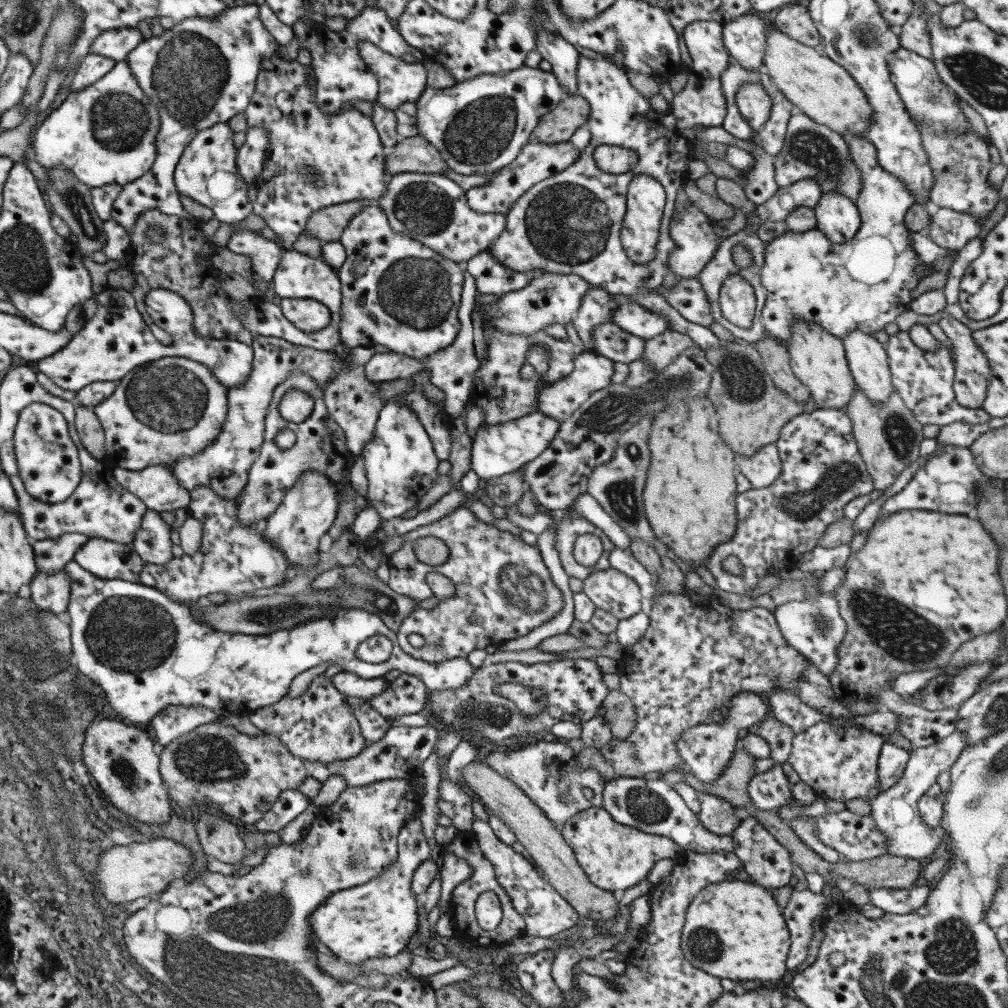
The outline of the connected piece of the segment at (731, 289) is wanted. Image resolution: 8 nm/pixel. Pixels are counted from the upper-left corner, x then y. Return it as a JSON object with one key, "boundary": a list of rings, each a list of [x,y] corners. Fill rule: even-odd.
{"boundary":[[[739,274],[729,276],[719,292],[719,308],[721,314],[741,328],[751,328],[753,314],[755,314],[757,298],[753,286],[745,282]]]}

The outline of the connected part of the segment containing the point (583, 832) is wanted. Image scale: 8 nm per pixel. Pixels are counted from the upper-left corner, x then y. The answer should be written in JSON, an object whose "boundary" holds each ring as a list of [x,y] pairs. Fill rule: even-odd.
{"boundary":[[[589,808],[571,816],[571,820],[563,824],[561,836],[573,850],[577,866],[583,870],[583,874],[591,880],[591,884],[605,892],[625,892],[627,888],[647,880],[655,862],[663,858],[673,860],[681,852],[681,848],[665,836],[653,836],[637,828],[617,824],[603,808]]]}

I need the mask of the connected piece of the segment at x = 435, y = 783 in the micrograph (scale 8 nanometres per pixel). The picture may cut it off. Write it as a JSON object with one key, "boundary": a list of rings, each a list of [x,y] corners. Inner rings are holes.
{"boundary":[[[431,754],[423,762],[421,772],[423,772],[421,776],[425,778],[425,794],[423,794],[423,798],[419,798],[421,804],[417,806],[417,816],[423,824],[423,834],[427,836],[427,842],[431,846],[431,860],[435,862],[437,868],[441,868],[443,866],[443,848],[437,846],[433,840],[433,830],[437,828],[437,814],[441,814],[439,806],[437,806],[441,776],[439,776],[439,764],[437,764],[435,754]]]}

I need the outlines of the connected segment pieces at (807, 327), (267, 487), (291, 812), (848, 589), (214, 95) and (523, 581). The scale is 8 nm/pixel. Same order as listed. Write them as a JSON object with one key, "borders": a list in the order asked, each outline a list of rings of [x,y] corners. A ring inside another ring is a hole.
{"borders":[[[[795,322],[791,342],[785,346],[789,352],[789,364],[793,376],[807,390],[817,410],[845,410],[845,406],[855,396],[855,390],[859,388],[855,386],[855,380],[849,372],[843,342],[831,336],[829,332],[825,332],[823,328],[817,328],[817,324]]],[[[299,368],[291,370],[289,376],[283,378],[283,382],[279,382],[271,392],[273,400],[269,402],[267,416],[263,420],[265,440],[261,444],[261,452],[259,452],[255,464],[251,464],[251,468],[247,472],[247,484],[237,498],[237,516],[235,518],[237,518],[237,526],[241,526],[241,528],[249,528],[249,526],[255,526],[259,522],[265,522],[279,508],[287,490],[291,490],[297,484],[297,480],[301,480],[301,476],[307,472],[317,472],[317,474],[325,476],[327,480],[331,480],[337,488],[337,500],[339,502],[343,498],[341,492],[343,492],[345,484],[351,484],[351,476],[347,476],[347,474],[351,472],[351,466],[353,466],[357,456],[353,456],[353,452],[349,452],[343,430],[329,416],[325,400],[323,400],[323,390],[319,388],[319,384],[301,372],[305,372],[305,370],[299,370]],[[291,388],[299,388],[301,392],[313,396],[313,412],[301,424],[287,424],[285,420],[279,418],[279,412],[277,412],[277,402],[279,402],[281,394],[285,394]],[[285,428],[295,434],[295,442],[291,448],[279,450],[275,446],[275,436]]],[[[285,790],[279,794],[279,798],[271,804],[271,808],[253,822],[255,832],[281,832],[291,820],[295,820],[305,808],[309,806],[309,800],[301,796],[299,790]]],[[[905,510],[905,512],[895,512],[887,516],[885,520],[877,522],[867,538],[867,544],[853,554],[847,564],[845,564],[845,578],[839,588],[835,588],[833,598],[839,606],[839,616],[847,626],[843,644],[839,646],[839,666],[835,674],[829,678],[831,688],[833,688],[833,698],[837,704],[849,706],[855,700],[877,700],[875,690],[877,688],[889,688],[891,680],[899,674],[909,674],[909,672],[921,672],[921,670],[935,670],[939,666],[945,666],[951,654],[967,640],[973,640],[975,636],[995,632],[1007,622],[1007,602],[1005,594],[1001,590],[1001,580],[997,574],[997,546],[989,538],[989,534],[981,528],[981,524],[973,518],[965,516],[947,516],[939,512],[925,512],[925,510]]],[[[245,4],[245,6],[227,6],[223,12],[215,16],[193,16],[177,22],[171,30],[165,30],[159,38],[149,38],[139,42],[129,54],[127,62],[131,68],[131,74],[135,76],[141,90],[151,98],[155,108],[159,110],[159,134],[155,136],[155,150],[157,158],[143,176],[137,180],[121,186],[119,198],[115,198],[111,208],[111,220],[125,226],[127,230],[133,228],[133,222],[137,220],[139,212],[157,208],[159,212],[171,216],[189,216],[179,204],[179,192],[173,186],[173,170],[175,164],[185,150],[185,146],[191,142],[191,138],[201,132],[201,128],[211,128],[213,124],[225,124],[233,116],[241,114],[253,92],[257,74],[261,70],[261,62],[269,58],[277,58],[277,40],[265,30],[263,22],[259,20],[259,6],[257,4]]],[[[465,506],[455,508],[451,514],[441,516],[431,524],[423,524],[407,532],[403,538],[405,540],[399,550],[387,558],[389,590],[419,604],[435,600],[435,594],[423,582],[427,572],[439,572],[455,586],[455,594],[451,598],[439,600],[429,610],[415,608],[399,626],[399,648],[413,660],[439,664],[453,658],[467,658],[473,650],[491,650],[491,640],[509,642],[519,636],[527,636],[535,626],[551,620],[561,608],[559,592],[551,584],[553,580],[549,578],[539,548],[533,548],[509,532],[501,532],[495,526],[477,520]],[[425,536],[435,536],[447,544],[447,562],[441,566],[429,566],[417,560],[413,542]],[[409,634],[421,636],[427,646],[423,650],[413,650],[407,642]]]]}

